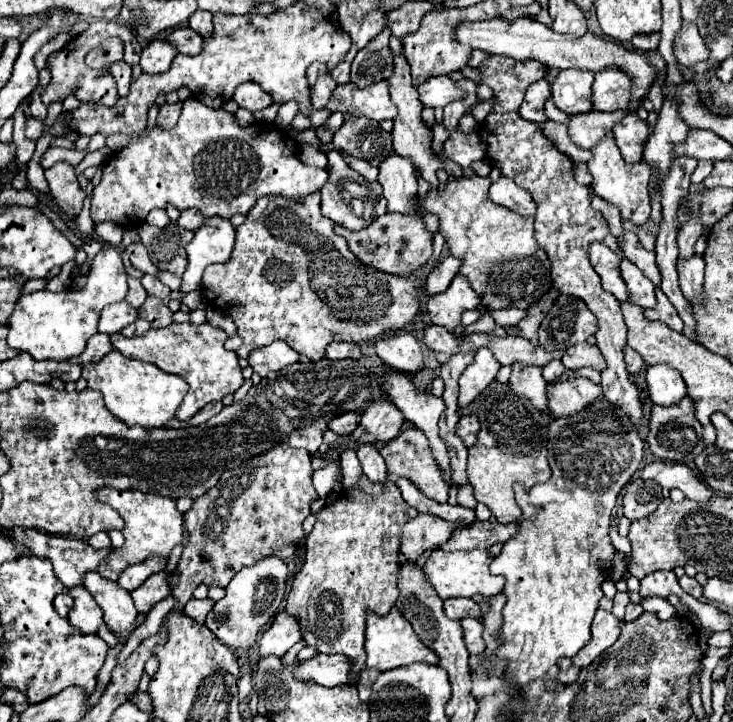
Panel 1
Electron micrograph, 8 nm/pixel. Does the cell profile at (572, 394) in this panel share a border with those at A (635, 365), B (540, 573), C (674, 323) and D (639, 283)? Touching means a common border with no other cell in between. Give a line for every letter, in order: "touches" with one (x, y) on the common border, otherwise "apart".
A: apart
B: touches (577, 411)
C: apart
D: apart

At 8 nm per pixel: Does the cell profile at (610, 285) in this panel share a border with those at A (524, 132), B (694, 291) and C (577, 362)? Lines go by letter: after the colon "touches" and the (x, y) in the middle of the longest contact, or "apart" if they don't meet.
A: touches (598, 274)
B: apart
C: apart

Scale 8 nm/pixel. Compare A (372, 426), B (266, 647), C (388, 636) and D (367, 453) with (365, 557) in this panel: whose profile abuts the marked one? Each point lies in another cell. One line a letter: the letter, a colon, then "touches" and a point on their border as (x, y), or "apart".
A: apart
B: touches (296, 619)
C: touches (365, 627)
D: touches (375, 481)

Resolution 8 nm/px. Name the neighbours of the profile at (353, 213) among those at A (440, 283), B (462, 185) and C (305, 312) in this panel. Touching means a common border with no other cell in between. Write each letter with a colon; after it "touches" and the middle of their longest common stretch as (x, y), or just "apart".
A: apart
B: apart
C: touches (322, 212)

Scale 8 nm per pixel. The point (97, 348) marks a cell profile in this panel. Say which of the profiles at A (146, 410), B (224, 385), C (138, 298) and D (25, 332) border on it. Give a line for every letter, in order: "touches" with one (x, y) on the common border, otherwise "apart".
A: touches (97, 361)
B: touches (111, 341)
C: apart
D: touches (84, 348)

